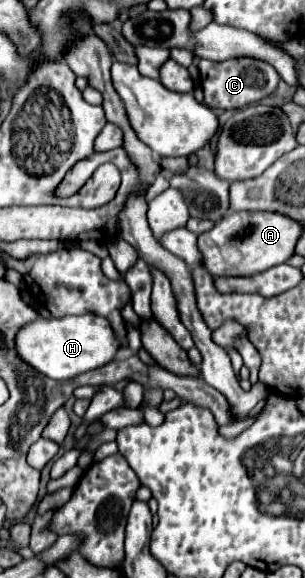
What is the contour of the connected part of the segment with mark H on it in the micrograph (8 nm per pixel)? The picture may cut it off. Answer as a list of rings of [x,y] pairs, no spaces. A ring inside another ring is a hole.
[[[91,313],[67,315],[59,319],[37,319],[17,333],[17,353],[21,359],[55,381],[67,381],[85,371],[99,369],[111,363],[119,349],[121,341],[117,339],[111,323],[105,317]]]

